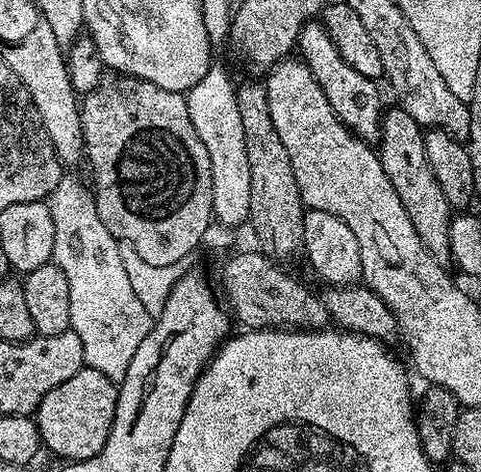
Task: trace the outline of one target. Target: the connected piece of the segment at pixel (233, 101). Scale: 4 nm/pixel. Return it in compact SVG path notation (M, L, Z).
M211 66L208 72L204 74L204 78L200 78L200 82L196 82L196 86L192 86L190 91L185 93L185 97L186 106L188 108L188 118L192 120L192 126L200 138L200 142L204 142L204 150L208 150L208 162L212 170L213 219L223 226L235 226L234 224L245 225L250 215L250 203L252 202L252 172L248 170L248 146L244 146L244 125L240 122L240 106L238 105L238 93L236 91L235 81L230 81L224 69L218 68L218 66Z

